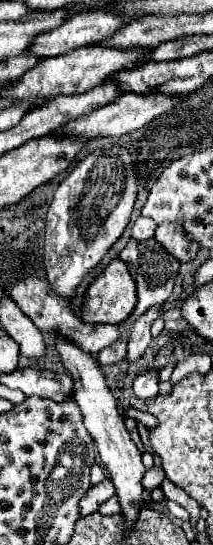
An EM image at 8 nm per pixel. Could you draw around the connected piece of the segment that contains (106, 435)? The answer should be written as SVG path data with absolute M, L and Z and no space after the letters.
M57 333L55 339L57 345L57 353L61 363L65 365L65 369L69 371L69 375L73 377L73 397L83 413L83 423L87 427L87 431L91 433L91 437L95 439L97 447L99 447L99 455L103 461L103 467L107 469L107 473L111 475L111 481L117 489L117 497L121 501L121 513L125 517L125 525L129 529L135 527L135 521L139 517L139 509L143 503L143 487L141 487L141 479L145 473L145 467L141 463L141 453L137 451L135 443L131 441L125 425L123 425L123 417L117 411L117 403L115 397L111 395L107 381L103 377L103 371L99 367L99 363L95 361L93 355L81 351L69 337L63 337Z

